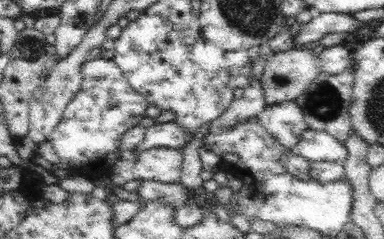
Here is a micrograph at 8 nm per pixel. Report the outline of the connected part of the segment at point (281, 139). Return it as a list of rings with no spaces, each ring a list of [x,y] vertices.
[[[293,100],[266,105],[256,119],[280,144],[293,149],[301,132],[308,128],[301,108]]]

